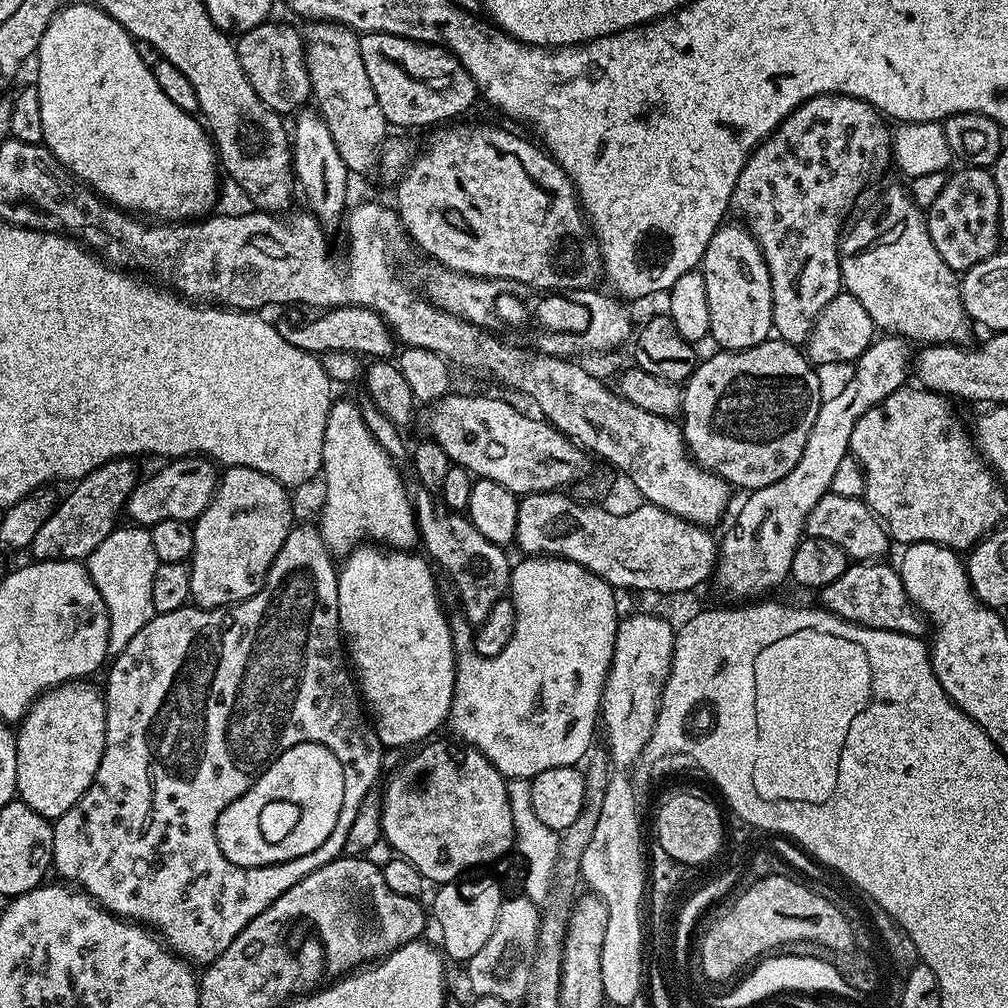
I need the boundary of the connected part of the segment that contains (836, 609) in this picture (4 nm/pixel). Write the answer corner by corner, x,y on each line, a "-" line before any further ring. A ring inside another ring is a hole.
852,562
842,574
842,578
834,578
830,586
819,589
819,603
823,611
833,612
838,618
848,620
851,624
861,624
867,628
877,628
878,630
890,630
891,632
901,632
907,636
923,637
926,632
926,620
919,608
913,604
912,600
906,594
906,586
901,578
899,571
892,568
885,562

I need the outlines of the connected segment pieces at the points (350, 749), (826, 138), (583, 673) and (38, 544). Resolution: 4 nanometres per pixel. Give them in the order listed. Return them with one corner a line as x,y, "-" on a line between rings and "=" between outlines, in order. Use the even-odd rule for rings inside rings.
297,523
290,530
286,542
282,542
282,550
278,550
278,558
274,558
274,562
270,566
270,570
264,579
262,590
258,590
258,594
254,594
249,600
243,600
237,604
227,604
225,608
185,606
178,610
174,610
173,612
162,612
153,615
152,619
146,622
146,626
142,626
142,630
138,630
138,634
134,634
134,638
130,638
130,642
126,642
124,649
115,653
114,659
111,661
111,664
113,663
112,669
110,669
111,664
107,669
107,672
109,671
108,685
103,685
102,688
104,705
106,706
106,746
104,747
104,753
102,754
102,762
98,766
98,774
94,774
94,782
88,787
86,794
82,794
82,798
78,802
74,802
74,806
70,806
70,810
66,810
66,814
55,817
54,823
52,824
52,868
54,869
54,872
57,872
57,874
60,875
57,877
59,877
61,881
67,882
69,885
87,892
101,908
107,908
113,916
121,917
129,922
142,924
145,928
159,934
166,941
171,951
175,952
181,960
187,960
188,963
193,966
207,966
213,964
213,962
222,954
222,950
226,950
226,946
230,946
230,942
234,942
234,938
237,934
239,934
239,932
243,930
255,916
262,914
262,910
266,910
270,907
283,892
290,890
290,886
294,886
299,880
306,878
306,874
310,874
314,870
326,866
330,861
337,859
337,857
344,852
344,843
350,834
350,826
354,822
354,814
358,814
360,804
364,801
365,796
373,791
372,783
375,782
376,775
380,772
380,752
382,753
382,745
380,739
376,736
375,727
370,723
369,717
362,707
362,697
358,691
358,684
354,679
353,673
350,671
350,664
346,659
346,648
342,643
340,619
338,618
338,586
336,585
338,568
335,563
332,565
332,560
334,561
333,555
328,551
328,547
325,546
324,539
320,536
319,527
317,527
315,523
-
298,746
332,746
332,748
336,750
332,756
334,756
334,760
338,762
338,766
340,766
340,770
342,770
342,776
344,776
344,788
348,788
346,794
344,794
342,806
338,808
338,818
342,818
340,828
338,828
338,834
336,834
336,838
330,840
330,848
322,848
322,862
298,862
298,864
294,864
294,866
288,868
288,870
240,872
240,870
236,870
236,864
232,864
232,862
224,856
224,852
222,852
222,848
220,848
220,844
218,844
218,840
216,840
216,824
218,824
218,818
220,818
220,814
222,814
222,810
224,810
224,806
226,806
228,802
232,802
240,792
246,792
258,778
266,776
266,774
272,770
272,766
274,766
284,754
292,752
292,750
298,748
=
815,96
799,104
767,138
752,149
746,166
742,166
742,174
738,174
738,182
734,186
730,208
733,213
737,212
741,216
737,217
742,221
744,227
752,233
752,237
755,238
762,250
764,261
770,274
770,286
772,287
772,327
775,335
787,342
787,344
807,345
808,336
814,330
814,322
818,318
818,314
822,314
824,307
842,290
840,282
840,238
842,229
849,219
848,211
855,206
856,199
860,196
860,191
875,176
882,175
887,170
888,164
890,168
894,160
892,153
893,129
890,126
888,128
887,123
889,124
889,121
881,113
877,112
874,106
870,106
864,100
859,100
853,96
=
524,556
515,561
511,569
510,599
516,611
514,634
510,642
498,654
483,656
476,652
473,625
461,612
451,613
448,616
448,625
451,630
451,644
456,656
456,677
454,678
454,698
450,706
450,714
446,721
447,727
452,727
451,735
457,741
463,742
470,748
477,748
493,766
506,778
524,779
531,781
533,776
542,774
542,770
551,768
570,768
579,765
580,759
586,750
593,747
592,735
598,732
598,717
600,714
600,700
604,696
604,683
612,665
614,642
616,641
616,596
612,585
608,584
598,574
578,566
578,562
563,560
560,556
=
132,458
111,460
75,481
71,485
72,493
55,505
46,522
42,522
38,534
34,534
31,559
87,561
103,540
117,529
116,519
127,509
130,494
138,483
136,464

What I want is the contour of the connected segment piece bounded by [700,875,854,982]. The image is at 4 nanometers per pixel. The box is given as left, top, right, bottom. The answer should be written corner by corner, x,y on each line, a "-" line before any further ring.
791,875
771,876
754,882
754,886
741,891
741,896
733,902
732,909
721,920
716,920
709,926
708,933
700,944
700,968
704,971
702,976
705,981
728,980
739,968
747,969
753,962
775,953
776,948
784,942
810,942
822,946
828,952
839,953
847,952
853,947
854,933
850,922
842,914
839,903
835,899
827,900
822,893
792,879

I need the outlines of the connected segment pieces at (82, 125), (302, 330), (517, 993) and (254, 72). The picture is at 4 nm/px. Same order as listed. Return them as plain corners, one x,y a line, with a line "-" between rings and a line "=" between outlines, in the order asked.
70,2
61,12
54,14
50,24
46,26
46,32
42,34
42,42
36,48
35,64
34,87
38,90
38,98
42,102
42,130
44,131
42,143
45,148
52,151
54,158
58,158
60,165
67,168
80,183
87,184
93,192
99,194
103,200
108,201
115,208
129,214
139,214
144,218
155,218
160,222
188,222
193,218
207,217
215,209
212,207
216,204
218,157
211,135
193,113
178,110
178,106
174,106
174,102
170,102
170,98
162,94
158,82
154,82
151,67
146,62
142,62
142,58
138,58
136,40
119,22
107,16
101,8
96,7
95,3
=
348,306
341,311
338,308
329,308
321,311
311,320
288,326
283,329
286,342
294,346
299,352
323,354
338,350
342,345
350,352
355,352
364,358
388,358
391,357
394,336
387,322
373,308
=
517,894
514,898
505,899
494,934
478,954
466,962
468,984
475,997
494,997
509,1004
523,999
537,954
537,930
542,919
539,912
539,907
526,895
=
272,23
259,24
235,41
238,62
242,62
242,70
250,86
254,86
254,94
258,94
270,110
296,114
309,103
312,95
310,74
304,61
304,38
299,27

